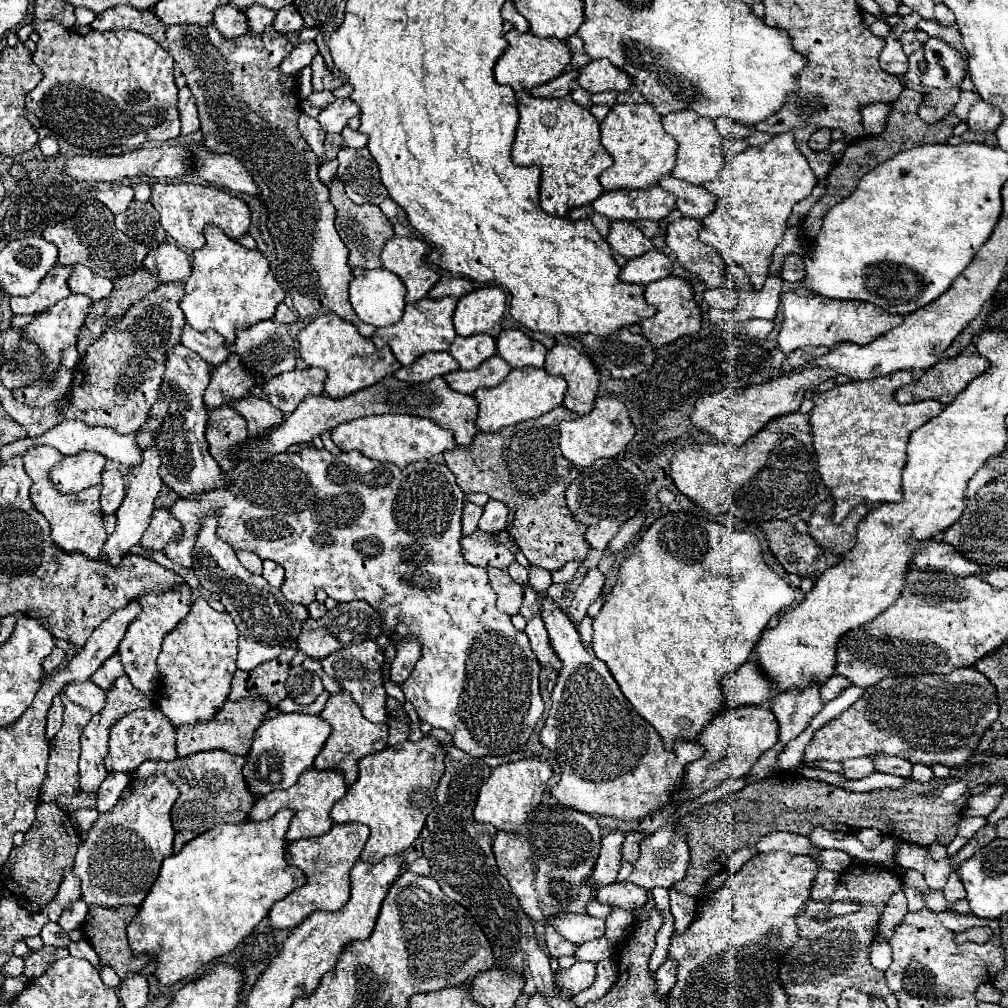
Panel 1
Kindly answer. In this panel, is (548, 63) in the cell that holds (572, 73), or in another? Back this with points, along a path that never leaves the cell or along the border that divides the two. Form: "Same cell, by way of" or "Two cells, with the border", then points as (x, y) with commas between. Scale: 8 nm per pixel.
Two cells, with the border (529, 93), (532, 88), (541, 86), (561, 76), (567, 70), (567, 67), (571, 65)

